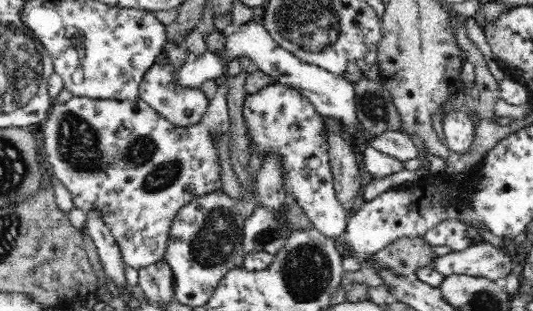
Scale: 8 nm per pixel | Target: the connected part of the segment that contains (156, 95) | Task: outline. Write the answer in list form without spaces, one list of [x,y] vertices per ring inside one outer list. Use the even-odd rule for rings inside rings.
[[[167,41],[163,49],[165,54],[165,61],[157,61],[153,67],[143,77],[142,84],[139,87],[138,95],[143,101],[155,109],[163,118],[166,118],[172,125],[176,127],[193,127],[206,115],[205,107],[208,107],[205,93],[201,88],[199,89],[184,89],[175,78],[177,70],[179,70],[185,62],[187,62],[188,55],[185,47],[177,46],[171,41]]]

